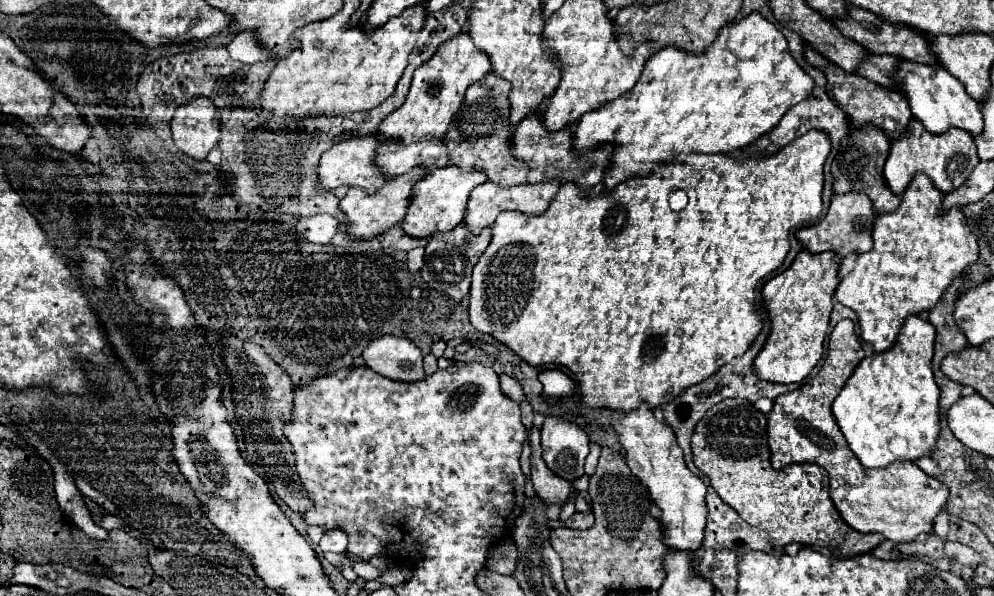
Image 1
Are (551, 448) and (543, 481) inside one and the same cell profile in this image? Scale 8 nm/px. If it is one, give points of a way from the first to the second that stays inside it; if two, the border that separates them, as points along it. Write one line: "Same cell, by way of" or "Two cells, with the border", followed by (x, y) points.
Two cells, with the border (540, 430), (542, 457), (544, 458), (545, 464), (548, 465), (552, 473), (555, 473), (558, 477), (561, 477), (562, 479), (571, 482)

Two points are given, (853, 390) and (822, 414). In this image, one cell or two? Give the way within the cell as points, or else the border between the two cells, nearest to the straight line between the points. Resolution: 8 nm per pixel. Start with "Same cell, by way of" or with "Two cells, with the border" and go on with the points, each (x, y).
Two cells, with the border (867, 357), (856, 367), (850, 379), (842, 387), (838, 397), (832, 403), (832, 413), (848, 445)

